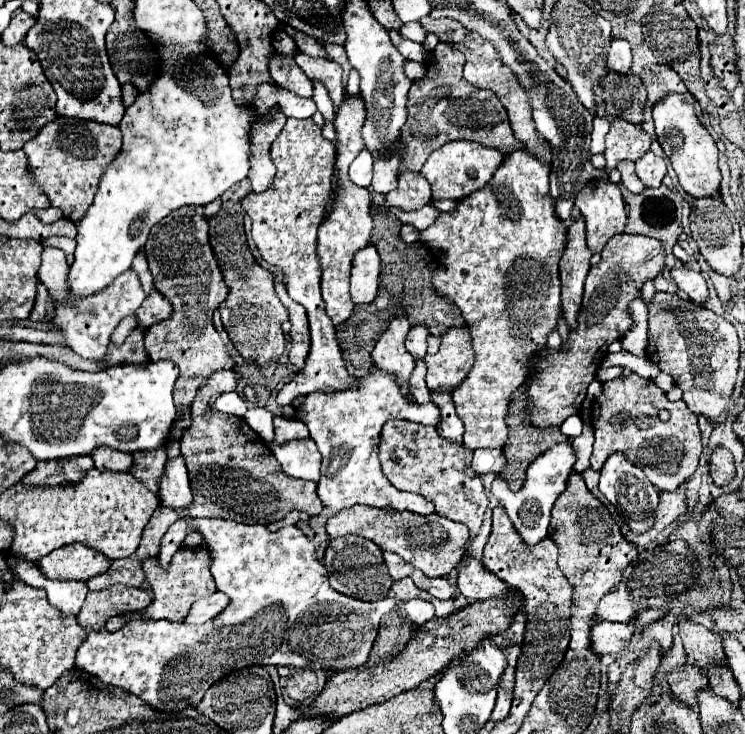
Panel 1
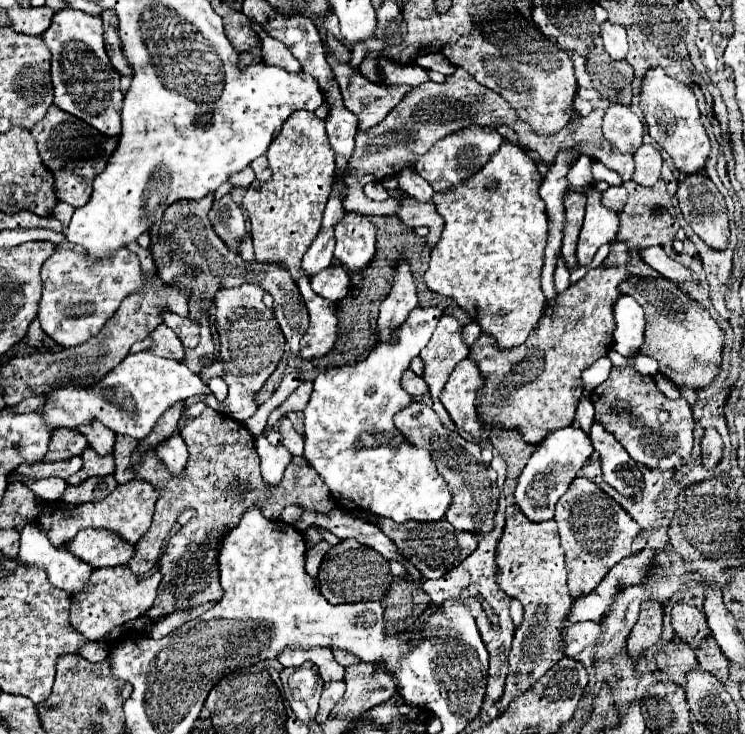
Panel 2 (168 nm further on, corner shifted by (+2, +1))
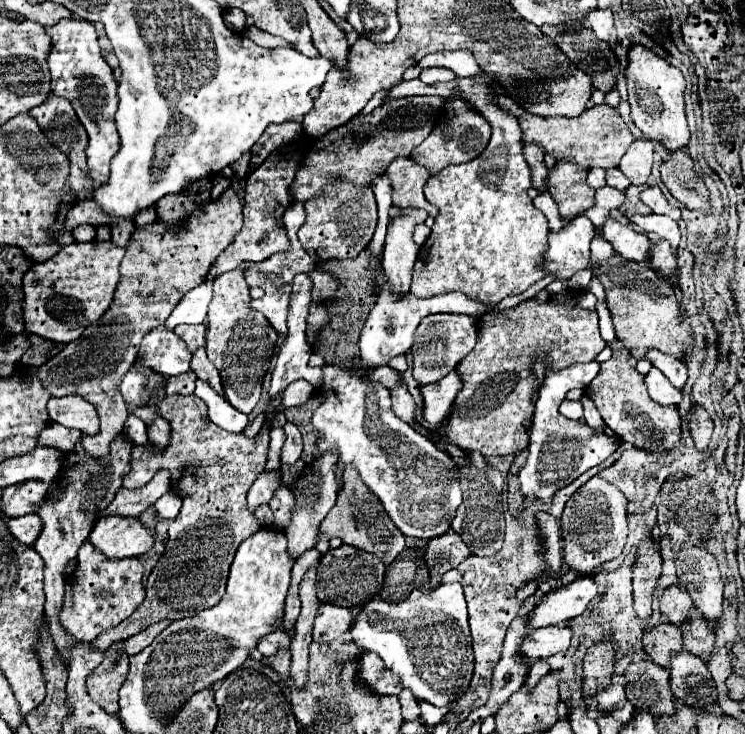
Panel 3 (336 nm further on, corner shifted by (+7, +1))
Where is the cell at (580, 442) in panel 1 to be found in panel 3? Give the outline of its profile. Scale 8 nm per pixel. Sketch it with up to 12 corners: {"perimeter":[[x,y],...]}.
{"perimeter":[[579,401],[561,403],[559,413],[567,419],[581,419],[583,407]]}

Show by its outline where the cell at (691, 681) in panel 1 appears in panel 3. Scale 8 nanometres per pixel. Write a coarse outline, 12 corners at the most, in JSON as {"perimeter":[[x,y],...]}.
{"perimeter":[[661,619],[643,635],[645,653],[663,667],[683,649],[681,629]]}

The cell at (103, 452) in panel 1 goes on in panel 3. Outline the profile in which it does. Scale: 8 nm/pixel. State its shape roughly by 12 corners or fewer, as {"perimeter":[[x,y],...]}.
{"perimeter":[[81,395],[51,397],[49,419],[85,435],[99,431],[99,417]]}

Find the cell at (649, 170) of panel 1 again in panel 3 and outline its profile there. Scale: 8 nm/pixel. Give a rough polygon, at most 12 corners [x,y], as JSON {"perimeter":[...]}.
{"perimeter":[[635,139],[619,161],[633,185],[645,185],[653,141]]}

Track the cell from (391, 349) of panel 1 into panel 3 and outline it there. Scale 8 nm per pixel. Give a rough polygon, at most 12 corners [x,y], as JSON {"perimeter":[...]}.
{"perimeter":[[425,209],[389,221],[383,267],[395,295],[409,293]]}

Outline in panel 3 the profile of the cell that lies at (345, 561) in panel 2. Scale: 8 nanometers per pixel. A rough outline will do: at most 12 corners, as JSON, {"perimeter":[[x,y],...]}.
{"perimeter":[[351,545],[319,561],[317,597],[361,607],[381,593],[385,565]]}

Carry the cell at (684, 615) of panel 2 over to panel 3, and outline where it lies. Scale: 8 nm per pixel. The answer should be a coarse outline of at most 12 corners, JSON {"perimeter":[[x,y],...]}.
{"perimeter":[[671,585],[661,595],[661,613],[675,625],[689,617],[689,593]]}

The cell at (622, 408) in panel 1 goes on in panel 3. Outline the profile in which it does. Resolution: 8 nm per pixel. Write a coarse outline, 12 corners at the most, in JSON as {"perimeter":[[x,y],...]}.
{"perimeter":[[611,341],[585,393],[621,441],[671,451],[677,407],[651,401],[629,349]]}

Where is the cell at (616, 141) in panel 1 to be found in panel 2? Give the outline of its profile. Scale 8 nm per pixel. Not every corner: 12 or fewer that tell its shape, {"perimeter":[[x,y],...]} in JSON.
{"perimeter":[[610,105],[602,133],[614,151],[634,155],[644,125],[626,105]]}

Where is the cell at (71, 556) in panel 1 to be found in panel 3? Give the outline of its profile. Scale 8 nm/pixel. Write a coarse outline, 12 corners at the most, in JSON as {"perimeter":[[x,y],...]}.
{"perimeter":[[107,515],[89,541],[107,557],[139,557],[155,531],[139,517]]}

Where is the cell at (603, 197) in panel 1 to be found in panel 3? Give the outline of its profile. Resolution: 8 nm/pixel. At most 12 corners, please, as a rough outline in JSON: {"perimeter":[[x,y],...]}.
{"perimeter":[[585,215],[549,231],[541,267],[557,281],[589,267]]}

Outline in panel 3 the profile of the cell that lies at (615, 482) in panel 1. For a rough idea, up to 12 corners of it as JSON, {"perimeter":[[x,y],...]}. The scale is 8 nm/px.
{"perimeter":[[585,395],[581,401],[585,421],[595,431],[603,431],[603,423],[597,407]]}

